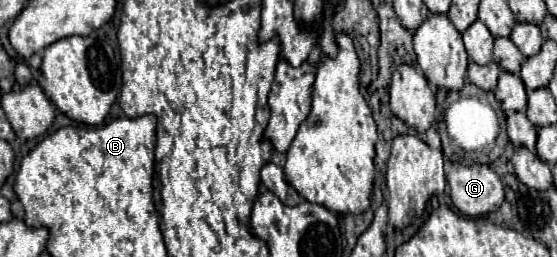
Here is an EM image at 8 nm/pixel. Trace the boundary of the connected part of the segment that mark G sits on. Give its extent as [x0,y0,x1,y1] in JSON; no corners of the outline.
[448,163,504,217]

